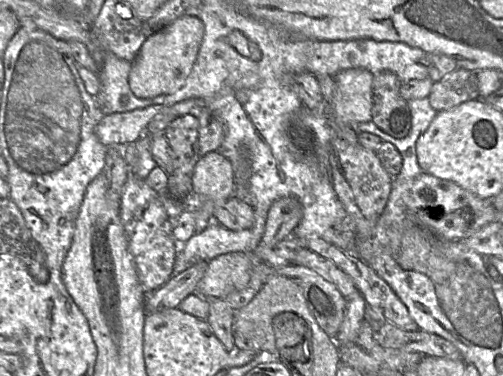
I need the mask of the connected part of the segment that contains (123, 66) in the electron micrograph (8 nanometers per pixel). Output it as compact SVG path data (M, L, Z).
M105 52L100 66L101 88L95 97L104 114L130 112L151 105L162 105L166 95L153 98L138 98L131 91L128 77L132 63Z

